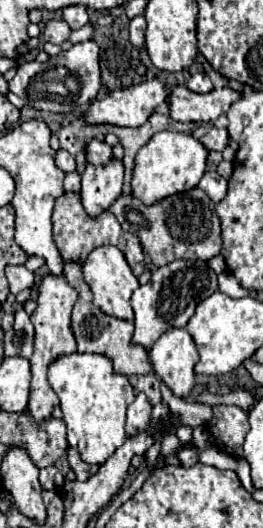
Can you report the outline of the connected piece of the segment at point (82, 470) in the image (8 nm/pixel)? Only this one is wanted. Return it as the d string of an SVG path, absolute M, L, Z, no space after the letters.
M68 449L68 463L70 463L70 469L76 473L76 479L78 481L86 481L88 477L92 477L100 467L98 465L88 465L80 459L78 451L76 449Z

